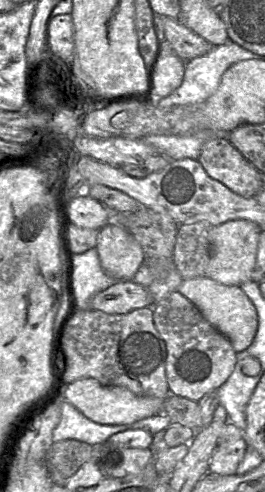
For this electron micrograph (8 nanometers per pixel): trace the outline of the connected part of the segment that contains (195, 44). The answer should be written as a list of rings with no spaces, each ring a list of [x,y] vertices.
[[[161,16],[164,40],[185,62],[207,54],[213,46],[177,19]]]

